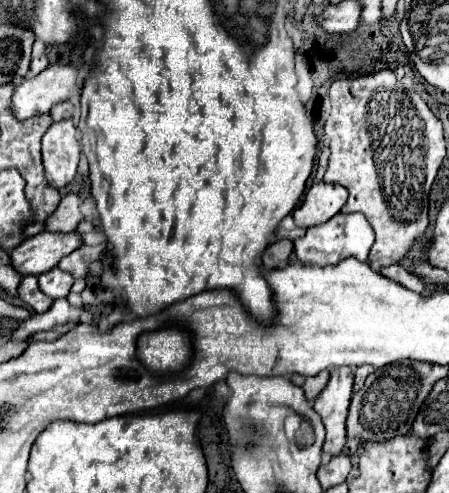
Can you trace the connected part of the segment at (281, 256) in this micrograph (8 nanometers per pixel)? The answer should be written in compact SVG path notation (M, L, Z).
M276 240L270 248L268 254L262 258L264 260L264 268L276 268L278 264L284 264L292 254L292 242L290 240Z

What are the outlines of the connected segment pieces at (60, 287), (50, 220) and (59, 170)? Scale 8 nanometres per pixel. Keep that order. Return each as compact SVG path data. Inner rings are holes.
M52 268L44 274L40 274L38 280L40 280L40 290L50 298L66 298L66 294L70 292L70 286L74 282L74 278L60 268Z
M66 194L58 208L52 212L52 216L46 218L44 230L50 232L74 232L78 222L84 218L80 212L82 198L78 194Z
M72 120L54 122L42 138L42 164L48 184L52 188L64 188L76 176L80 160L80 140Z

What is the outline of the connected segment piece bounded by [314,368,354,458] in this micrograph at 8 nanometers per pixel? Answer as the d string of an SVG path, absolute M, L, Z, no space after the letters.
M350 368L332 370L332 380L314 402L314 410L322 416L326 426L324 454L330 458L342 454L346 444L346 418L352 398L352 382L354 376Z

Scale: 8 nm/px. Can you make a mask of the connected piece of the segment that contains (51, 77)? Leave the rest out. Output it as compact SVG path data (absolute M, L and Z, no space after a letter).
M50 64L44 72L34 78L24 78L12 100L16 118L30 118L36 114L50 112L58 102L78 94L78 68L74 64Z

